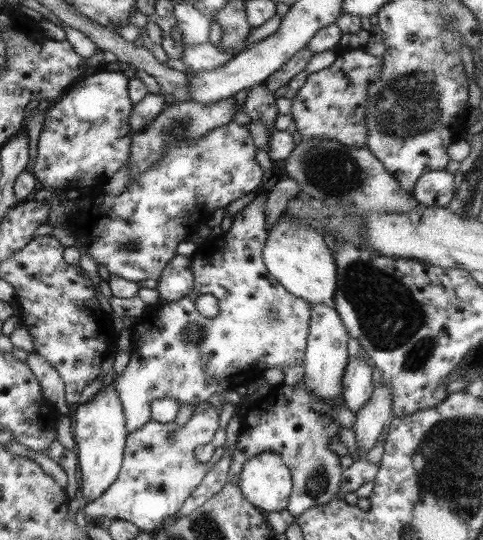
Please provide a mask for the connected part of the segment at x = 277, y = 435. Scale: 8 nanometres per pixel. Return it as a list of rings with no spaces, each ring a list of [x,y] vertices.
[[[302,379],[294,386],[280,384],[262,391],[252,407],[241,417],[237,443],[230,456],[227,482],[237,484],[242,466],[250,458],[264,452],[276,454],[290,471],[291,495],[285,510],[296,517],[309,507],[316,507],[336,498],[340,489],[341,468],[328,442],[336,436],[340,427],[333,419],[310,408],[315,395],[305,390]]]

